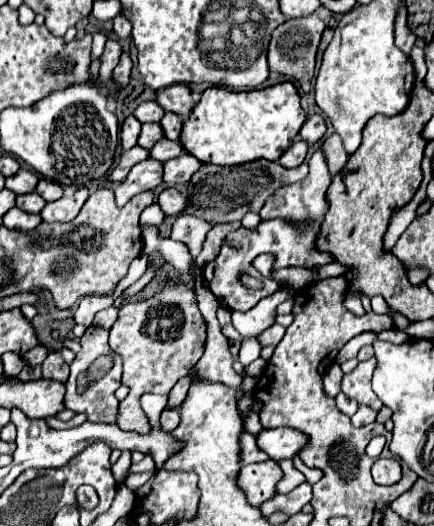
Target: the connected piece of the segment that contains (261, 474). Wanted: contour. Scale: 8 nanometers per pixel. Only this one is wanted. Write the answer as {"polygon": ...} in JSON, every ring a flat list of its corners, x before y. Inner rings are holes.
{"polygon":[[263,461,243,465,237,475,237,485,245,493,249,505,261,507,265,501,277,495,277,483,283,479,283,471,275,461]]}

